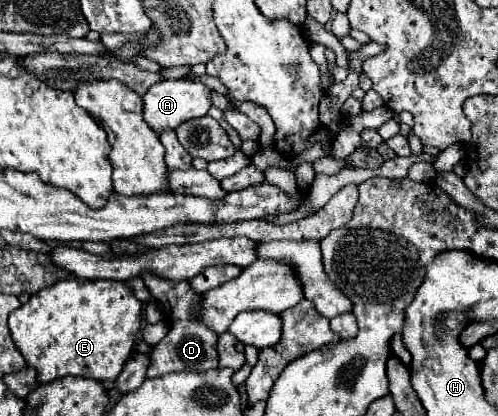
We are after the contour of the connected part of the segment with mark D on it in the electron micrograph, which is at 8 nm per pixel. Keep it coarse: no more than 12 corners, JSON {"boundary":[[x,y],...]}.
{"boundary":[[142,278],[170,332],[152,348],[148,378],[218,366],[218,336],[190,314],[200,294]]}

